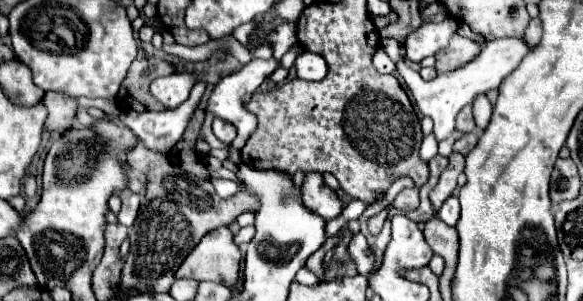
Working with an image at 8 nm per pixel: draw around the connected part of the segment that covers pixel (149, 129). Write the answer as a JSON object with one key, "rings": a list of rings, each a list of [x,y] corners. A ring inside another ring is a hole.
{"rings":[[[198,82],[192,88],[190,98],[174,110],[120,112],[120,124],[128,126],[144,142],[146,148],[154,152],[168,152],[182,138],[204,90],[206,82]]]}

